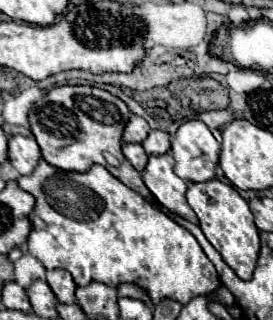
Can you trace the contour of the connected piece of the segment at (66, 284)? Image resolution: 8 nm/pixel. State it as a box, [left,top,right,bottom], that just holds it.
[46,270,76,304]

